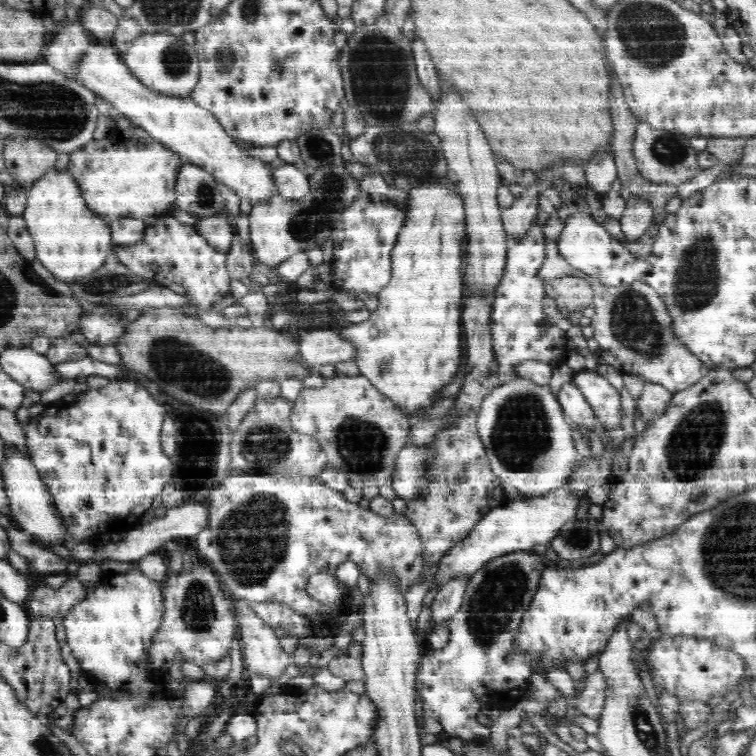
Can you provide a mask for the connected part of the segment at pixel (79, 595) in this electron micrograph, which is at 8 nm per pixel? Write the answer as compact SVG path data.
M72 576L58 590L44 584L32 588L24 607L30 618L63 619L78 602L86 598L86 594L86 588Z

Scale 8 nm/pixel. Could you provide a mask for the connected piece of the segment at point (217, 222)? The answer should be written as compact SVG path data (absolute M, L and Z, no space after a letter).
M214 214L208 218L196 218L198 224L195 226L199 234L207 240L210 246L225 251L227 255L232 246L235 229L230 225L226 215Z

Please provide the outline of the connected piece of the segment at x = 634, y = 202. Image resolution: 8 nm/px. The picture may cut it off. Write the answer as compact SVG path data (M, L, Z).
M631 196L626 201L624 214L620 220L624 241L630 245L646 233L654 218L653 208L643 198Z

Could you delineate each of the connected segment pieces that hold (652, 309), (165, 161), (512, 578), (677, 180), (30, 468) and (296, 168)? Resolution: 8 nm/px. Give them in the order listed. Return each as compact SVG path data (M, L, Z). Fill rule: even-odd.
M584 276L593 287L594 316L591 320L594 340L599 344L602 362L627 374L644 376L646 382L660 383L672 393L700 382L709 368L692 354L673 333L673 320L664 298L644 281L630 285L604 286L597 278Z
M120 116L103 139L93 139L70 153L67 172L78 183L87 208L111 223L124 217L144 219L171 212L176 207L176 174L180 166L179 154L153 140L130 119Z
M533 550L514 551L490 560L469 581L458 612L446 620L450 640L442 648L426 649L419 663L415 689L422 698L422 728L426 732L440 739L457 736L464 741L488 737L491 729L475 720L482 707L495 706L501 710L510 710L525 698L534 661L517 646L516 638L521 630L524 613L538 590L542 572L548 569L544 558L544 554L539 555Z
M638 121L633 142L633 155L637 160L637 169L646 180L654 184L676 187L692 180L701 171L696 161L696 154L697 151L692 148L690 139L686 135L658 130L650 126L648 122Z
M9 448L9 457L6 458L5 466L2 469L5 476L6 495L9 496L10 515L17 527L30 535L40 537L44 544L60 544L69 540L69 530L66 530L65 520L62 519L60 511L54 503L47 486L42 483L38 470L25 454Z
M301 165L277 166L273 178L276 178L278 195L283 199L300 200L310 192L309 171Z

